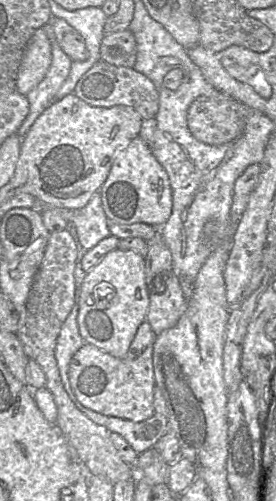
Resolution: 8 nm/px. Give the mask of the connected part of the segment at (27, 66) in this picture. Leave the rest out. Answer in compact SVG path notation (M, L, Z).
M43 28L27 43L19 65L16 91L27 95L46 76L52 61L51 43Z

